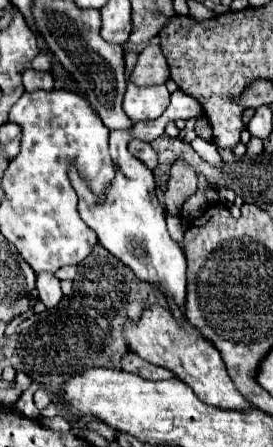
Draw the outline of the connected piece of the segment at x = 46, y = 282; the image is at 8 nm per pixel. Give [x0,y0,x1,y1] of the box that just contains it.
[37,271,63,307]

